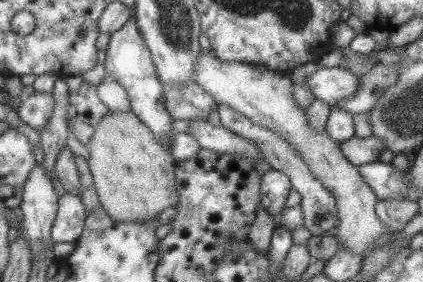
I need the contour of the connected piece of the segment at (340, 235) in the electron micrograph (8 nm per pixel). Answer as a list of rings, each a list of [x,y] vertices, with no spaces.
[[[201,51],[193,65],[193,75],[195,83],[201,86],[205,93],[210,94],[216,104],[230,106],[244,117],[250,118],[255,124],[261,125],[265,129],[274,130],[275,133],[283,137],[285,142],[302,158],[308,166],[311,174],[317,179],[333,196],[336,205],[336,215],[338,226],[333,236],[342,244],[342,248],[348,249],[351,254],[364,254],[373,248],[373,242],[381,236],[387,234],[388,228],[383,226],[377,216],[375,216],[374,206],[378,198],[373,194],[370,186],[359,176],[356,166],[351,164],[339,150],[339,142],[331,140],[324,130],[312,130],[308,126],[306,116],[292,97],[292,87],[288,75],[282,72],[269,71],[268,69],[256,69],[251,63],[240,63],[239,61],[220,61],[213,51]]]

